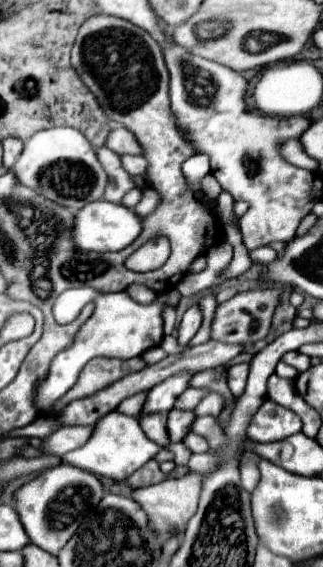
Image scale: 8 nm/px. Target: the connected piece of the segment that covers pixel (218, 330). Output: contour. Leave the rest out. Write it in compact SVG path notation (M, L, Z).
M242 291L236 293L232 299L220 303L216 307L212 327L210 327L210 337L214 341L230 343L230 345L250 345L268 335L272 313L278 305L278 291Z

